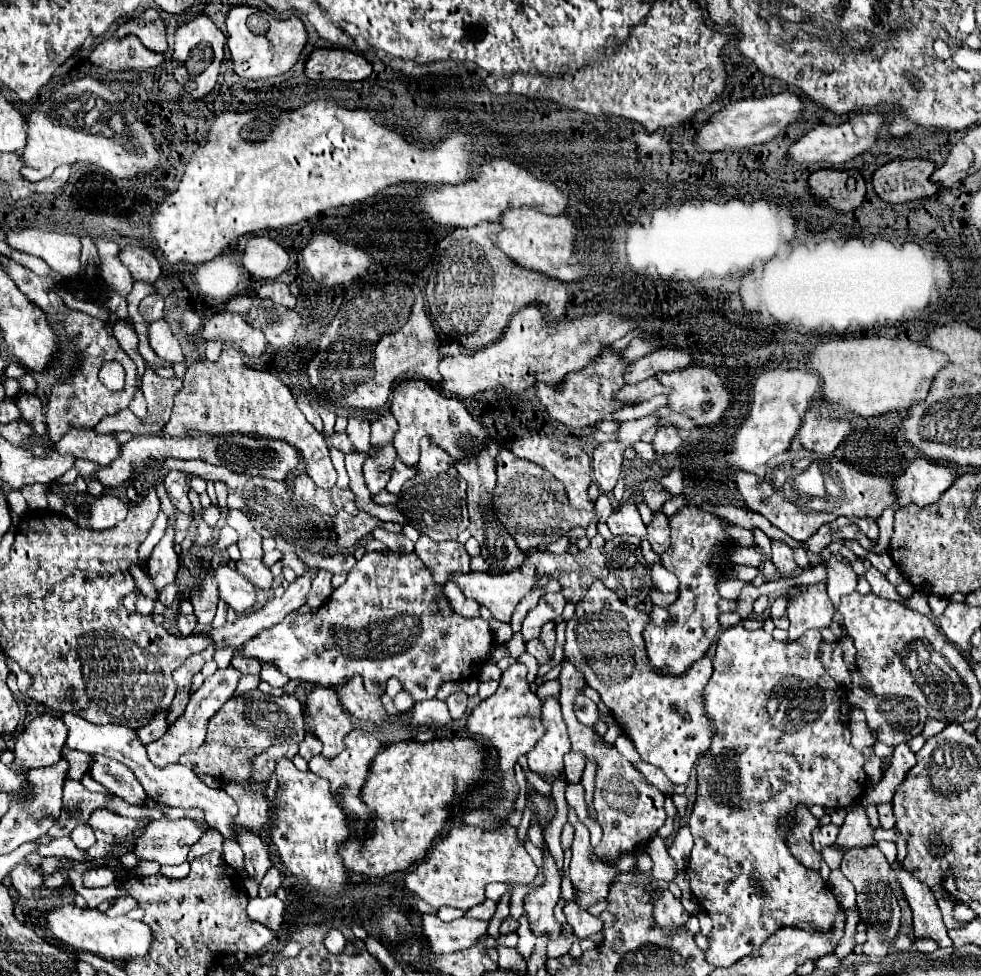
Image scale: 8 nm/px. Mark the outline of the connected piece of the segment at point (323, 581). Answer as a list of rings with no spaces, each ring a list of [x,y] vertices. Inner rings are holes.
[[[321,570],[321,576],[317,576],[313,580],[313,586],[311,586],[311,592],[309,592],[309,598],[307,598],[307,604],[311,608],[317,608],[317,606],[323,606],[323,602],[331,596],[331,578],[333,574],[329,570]]]

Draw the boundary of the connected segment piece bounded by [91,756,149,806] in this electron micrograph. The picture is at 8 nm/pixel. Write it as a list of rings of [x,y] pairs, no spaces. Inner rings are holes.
[[[93,756],[91,778],[103,784],[111,794],[117,794],[135,806],[141,806],[149,800],[135,774],[127,766],[119,766],[119,762],[113,762],[107,756]]]

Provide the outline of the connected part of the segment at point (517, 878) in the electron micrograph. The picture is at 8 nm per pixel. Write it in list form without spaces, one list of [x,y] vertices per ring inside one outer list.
[[[459,826],[449,832],[447,838],[437,840],[427,856],[405,878],[405,886],[421,900],[439,908],[441,904],[455,904],[461,910],[469,910],[473,904],[485,900],[485,886],[491,882],[533,882],[537,866],[517,840],[513,826],[489,832],[475,826]]]

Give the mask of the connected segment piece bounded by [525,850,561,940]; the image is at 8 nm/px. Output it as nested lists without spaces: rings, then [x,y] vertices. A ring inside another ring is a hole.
[[[543,850],[545,886],[525,896],[525,912],[531,922],[531,932],[547,934],[551,940],[561,936],[561,924],[553,916],[553,908],[561,896],[561,878],[549,850]]]

